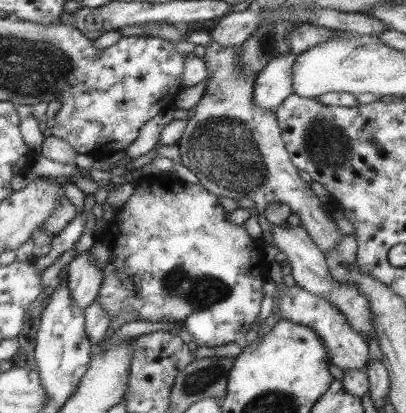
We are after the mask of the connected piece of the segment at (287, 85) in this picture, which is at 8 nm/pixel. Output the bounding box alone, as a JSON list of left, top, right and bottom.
[253,53,295,112]

